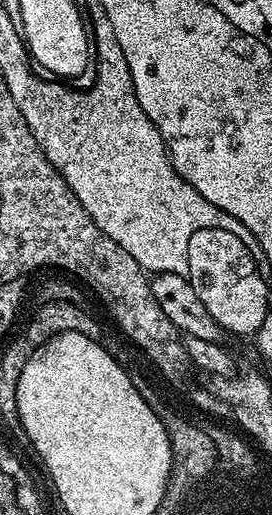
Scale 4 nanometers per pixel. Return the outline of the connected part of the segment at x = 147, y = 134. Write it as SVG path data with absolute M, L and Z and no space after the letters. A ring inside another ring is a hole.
M111 22L105 24L105 60L95 60L95 75L99 78L99 84L94 84L97 100L93 100L93 116L87 116L87 124L83 124L77 140L45 140L44 149L45 157L57 167L57 173L65 179L75 198L103 230L103 234L123 246L123 250L127 250L127 254L131 254L131 258L135 258L146 273L170 272L183 277L188 274L189 234L195 228L202 225L225 227L232 234L237 234L245 244L256 245L255 234L251 234L243 222L219 210L219 206L211 206L211 202L196 192L173 167L165 137L159 134L155 122L143 114L143 106L139 106L139 98L135 98L131 70L127 66L127 58L123 58L123 49L119 47L119 42L115 42Z

